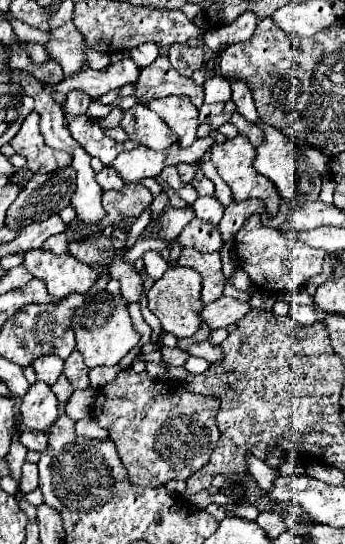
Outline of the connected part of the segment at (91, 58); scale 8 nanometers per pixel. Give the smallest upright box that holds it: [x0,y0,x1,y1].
[84,39,110,69]

